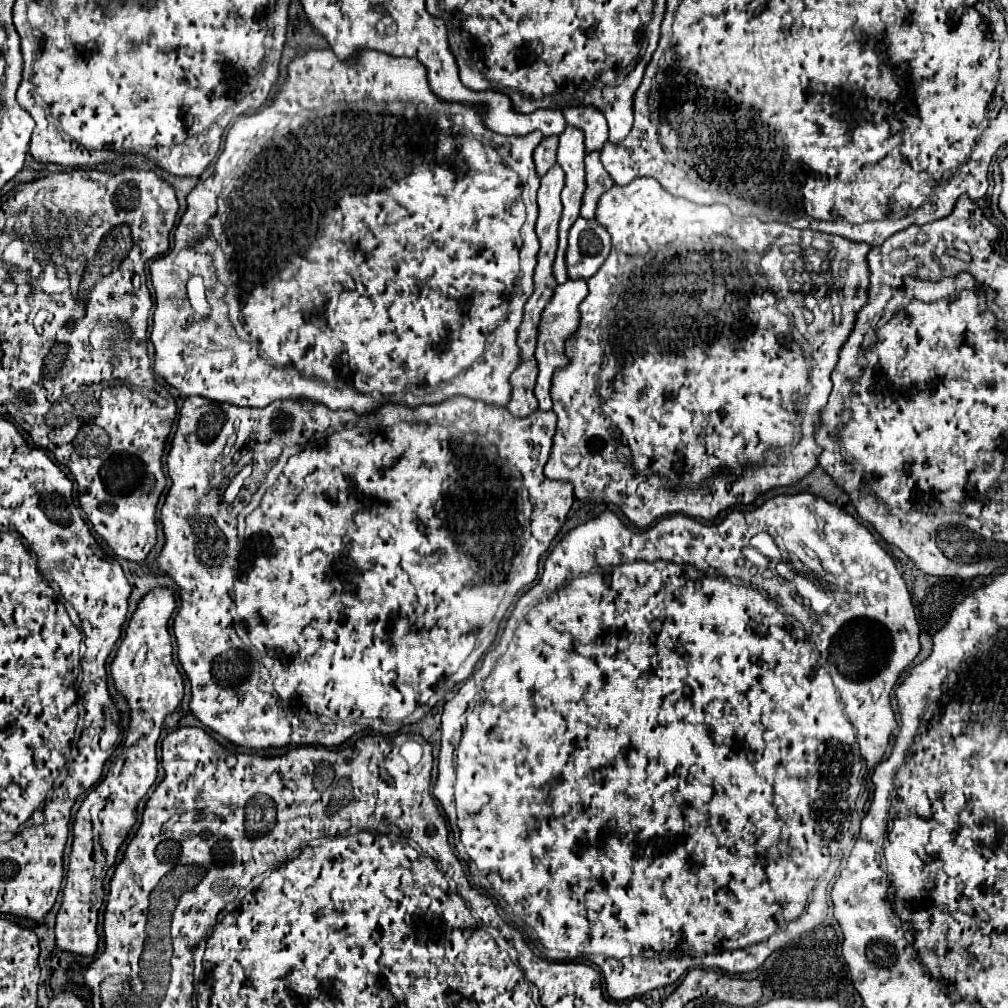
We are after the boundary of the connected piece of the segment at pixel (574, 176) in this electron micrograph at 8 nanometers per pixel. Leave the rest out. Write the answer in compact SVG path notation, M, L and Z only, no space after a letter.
M568 126L564 134L560 136L558 144L558 164L566 174L566 186L562 190L562 204L564 212L560 218L560 240L558 240L558 252L554 260L554 278L558 284L566 282L566 246L568 246L568 230L576 222L580 204L582 204L582 194L586 190L586 180L584 180L584 134L578 128Z

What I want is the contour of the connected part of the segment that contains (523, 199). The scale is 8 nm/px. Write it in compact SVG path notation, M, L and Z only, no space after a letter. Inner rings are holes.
M308 50L304 56L292 60L292 64L288 66L288 80L282 86L282 92L278 94L276 102L264 106L252 116L238 118L228 130L224 150L218 156L214 168L214 176L199 183L187 196L187 211L174 232L176 247L150 264L150 278L156 292L154 326L150 336L154 344L154 372L162 376L170 386L174 386L182 396L202 396L214 402L226 402L234 406L264 408L270 402L282 398L312 398L312 402L320 402L332 410L350 408L358 414L364 414L376 410L384 402L398 402L398 396L402 396L402 400L406 396L408 406L420 406L438 404L458 394L470 396L474 400L484 400L486 404L506 406L510 402L512 388L508 376L520 362L516 332L518 324L522 322L522 308L534 291L533 274L540 249L535 232L538 218L536 195L540 177L536 174L532 157L534 149L542 140L542 134L534 132L524 138L506 138L486 130L480 120L480 112L474 110L474 106L440 102L428 86L426 68L414 58L394 58L382 52L362 50L360 58L354 64L348 64L340 62L332 50ZM458 114L474 114L474 134L466 134L466 128L462 128L460 122L456 126ZM494 146L520 148L520 155L522 156L523 151L523 157L529 159L516 160L514 172L502 162ZM216 214L222 222L222 232L226 232L224 252L228 254L228 259L221 249L212 253L212 248L208 246L210 240L216 242L216 246L220 244L214 236L208 236L208 221ZM221 260L226 270L230 262L230 270L236 276L240 288L240 316L252 338L252 346L237 337L229 319L227 305L222 300L227 287L218 281L215 267L221 265ZM196 303L203 303L199 304L203 306L203 311L209 310L208 318L199 313L195 307ZM190 316L196 320L194 324L188 322ZM488 342L490 358L482 358ZM176 356L186 364L176 364ZM424 390L428 390L426 398L418 398L418 394Z

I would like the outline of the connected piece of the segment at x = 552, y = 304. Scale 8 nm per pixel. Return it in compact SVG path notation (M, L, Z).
M568 280L562 286L556 286L554 296L550 298L548 306L542 310L542 318L540 318L540 328L538 328L538 342L536 342L536 362L538 362L538 380L536 380L536 398L540 404L540 410L550 410L552 408L552 400L550 400L550 382L552 382L552 372L558 366L566 366L568 358L564 354L564 342L568 336L574 334L574 330L578 328L578 306L580 302L586 298L588 288L584 280Z

